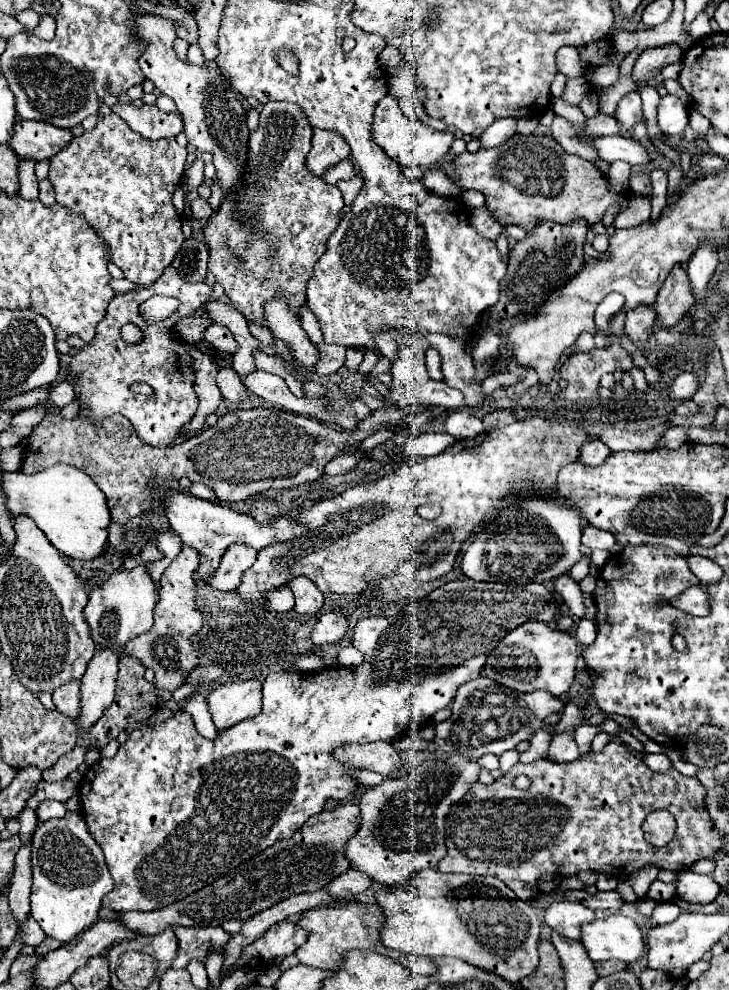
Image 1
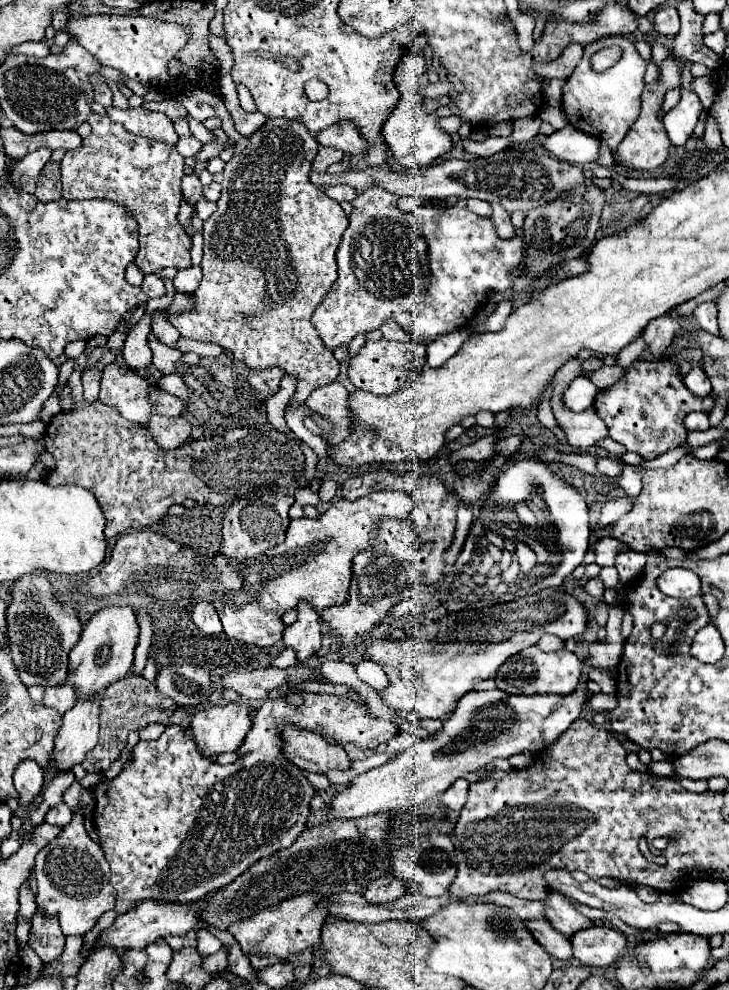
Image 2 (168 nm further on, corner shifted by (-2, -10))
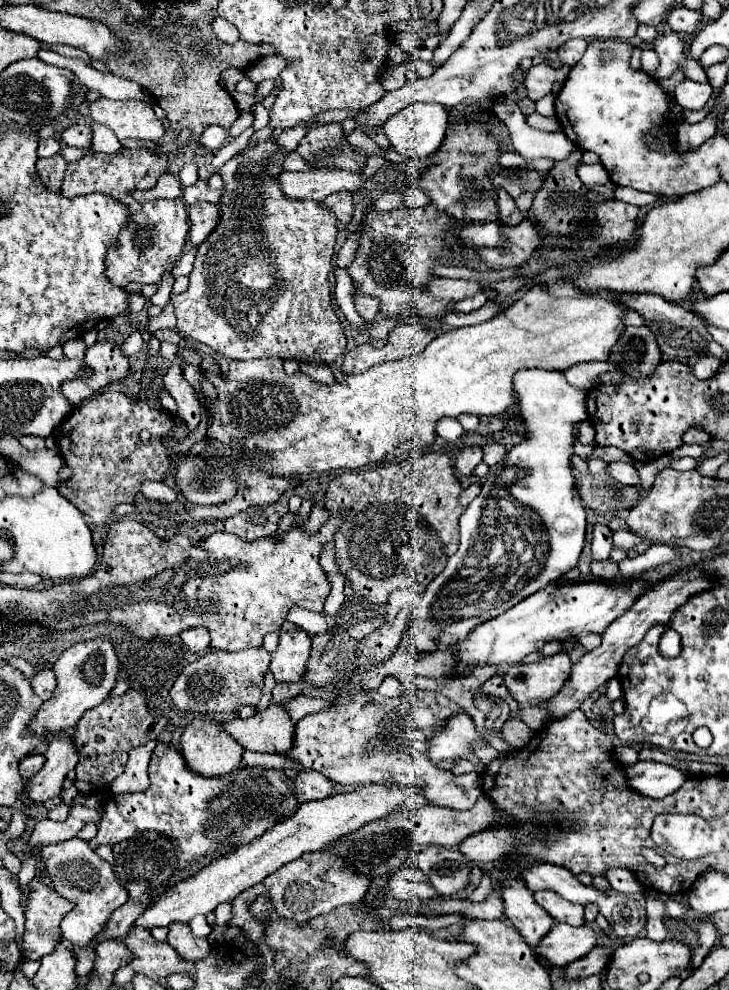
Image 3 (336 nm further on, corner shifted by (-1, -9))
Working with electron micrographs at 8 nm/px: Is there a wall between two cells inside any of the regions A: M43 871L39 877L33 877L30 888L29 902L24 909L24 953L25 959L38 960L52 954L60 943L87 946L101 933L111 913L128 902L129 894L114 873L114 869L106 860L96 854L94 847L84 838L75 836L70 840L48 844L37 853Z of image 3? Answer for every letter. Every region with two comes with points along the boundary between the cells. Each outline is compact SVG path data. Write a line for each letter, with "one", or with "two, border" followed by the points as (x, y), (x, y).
A: two, border (43, 869), (52, 890), (73, 904), (73, 908), (59, 922), (65, 941)

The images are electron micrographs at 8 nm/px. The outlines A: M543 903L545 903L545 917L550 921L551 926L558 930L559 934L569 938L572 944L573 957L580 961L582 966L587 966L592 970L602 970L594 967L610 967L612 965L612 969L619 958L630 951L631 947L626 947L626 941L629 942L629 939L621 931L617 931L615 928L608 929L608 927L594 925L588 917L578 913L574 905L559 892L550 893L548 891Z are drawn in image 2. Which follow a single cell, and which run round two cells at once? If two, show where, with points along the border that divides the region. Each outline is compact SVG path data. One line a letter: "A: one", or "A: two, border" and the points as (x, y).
A: two, border (593, 926), (581, 928), (568, 937)

